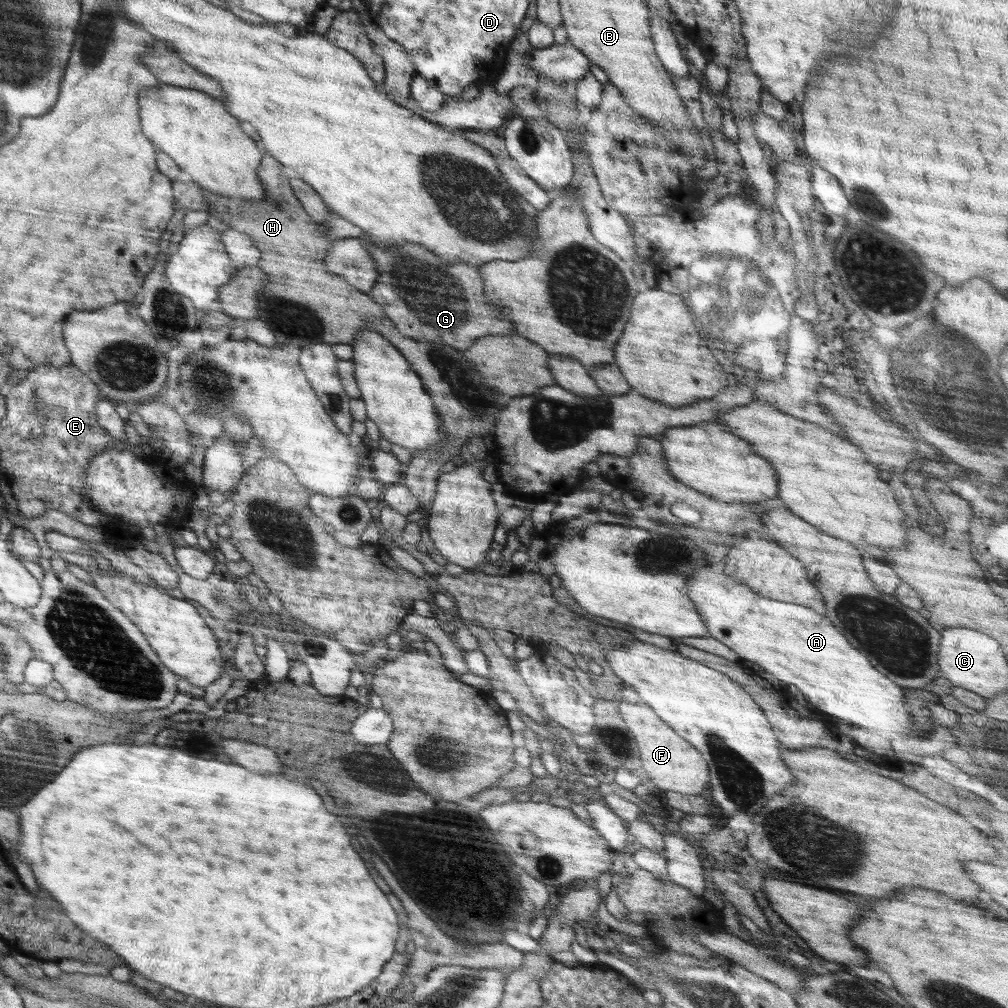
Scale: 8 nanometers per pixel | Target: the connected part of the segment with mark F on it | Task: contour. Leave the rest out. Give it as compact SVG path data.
M621 700L617 705L617 708L619 709L619 713L621 714L625 725L628 726L628 728L630 728L629 731L634 734L633 738L636 738L635 746L639 749L639 760L637 764L648 772L651 781L654 782L659 789L665 792L672 790L672 792L680 792L684 795L699 795L709 783L708 766L706 766L706 762L702 760L700 752L698 752L696 748L692 748L686 740L682 740L668 724L664 724L664 722L654 714L654 710L652 710L650 706L642 704L642 702L630 704L628 701L624 702L624 700Z

